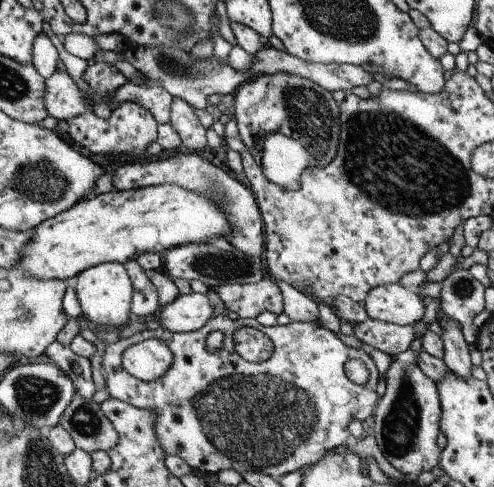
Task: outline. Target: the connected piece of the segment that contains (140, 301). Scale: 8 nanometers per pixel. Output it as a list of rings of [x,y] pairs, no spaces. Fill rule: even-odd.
[[[130,259],[123,263],[133,284],[131,300],[131,314],[133,319],[146,320],[150,315],[157,316],[160,312],[156,287],[146,271],[138,264],[137,259]]]

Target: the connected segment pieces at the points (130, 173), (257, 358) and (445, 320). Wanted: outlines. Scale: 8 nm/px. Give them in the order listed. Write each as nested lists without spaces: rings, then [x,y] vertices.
[[[179,149],[176,154],[164,160],[138,159],[122,165],[114,176],[114,186],[118,191],[165,184],[180,185],[186,190],[208,197],[207,199],[214,203],[218,210],[225,213],[231,225],[231,233],[226,235],[225,239],[247,255],[264,258],[265,223],[251,188],[247,188],[226,170],[212,164],[197,152]]]
[[[242,326],[232,335],[234,349],[242,359],[256,364],[272,357],[274,343],[264,332],[251,326]]]
[[[446,314],[441,317],[438,323],[441,326],[440,336],[445,346],[442,359],[448,370],[463,379],[472,377],[470,369],[473,362],[471,361],[469,344],[462,335],[461,324]]]

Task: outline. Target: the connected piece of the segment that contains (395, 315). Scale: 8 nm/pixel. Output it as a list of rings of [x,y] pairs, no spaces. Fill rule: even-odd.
[[[394,283],[373,288],[364,308],[370,318],[410,326],[422,320],[428,307],[415,289]]]

